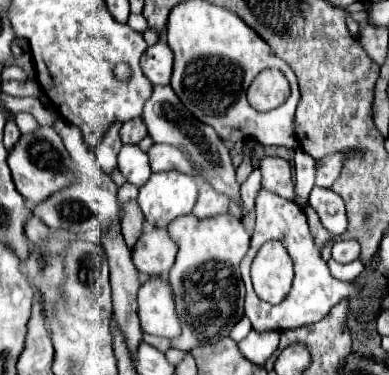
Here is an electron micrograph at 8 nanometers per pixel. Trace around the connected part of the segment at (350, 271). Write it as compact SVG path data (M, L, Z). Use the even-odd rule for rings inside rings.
M332 258L328 260L328 266L330 266L330 272L340 278L340 280L356 280L358 274L364 270L364 264L360 260L354 260L350 264L340 264L340 262L334 262Z

